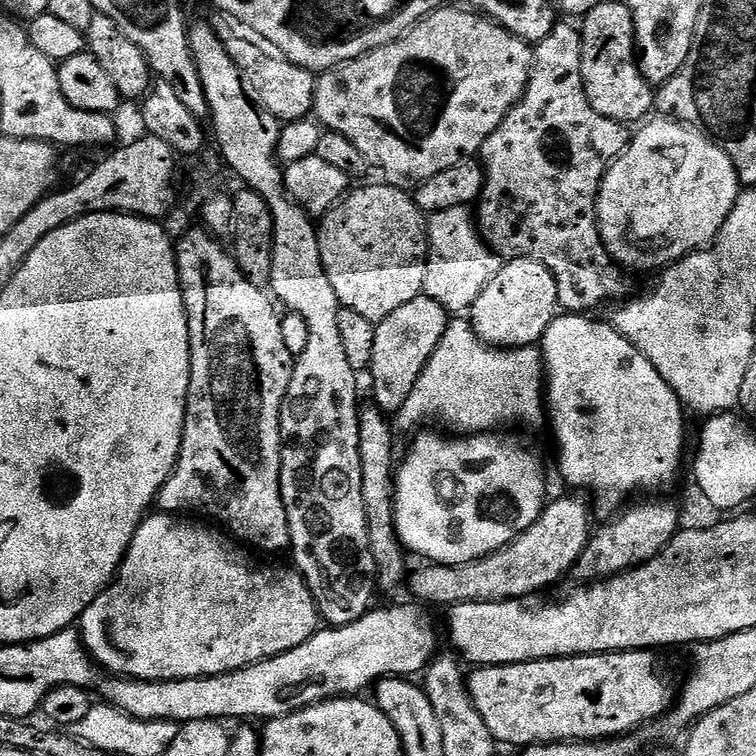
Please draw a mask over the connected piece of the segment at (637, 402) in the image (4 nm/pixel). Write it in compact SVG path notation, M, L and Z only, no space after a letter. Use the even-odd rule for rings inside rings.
M588 314L557 315L538 347L544 357L546 420L552 423L560 447L560 476L572 487L569 489L592 495L595 515L612 518L621 511L620 503L627 496L668 488L679 478L686 408L662 374L626 337L611 323L592 319L596 318Z

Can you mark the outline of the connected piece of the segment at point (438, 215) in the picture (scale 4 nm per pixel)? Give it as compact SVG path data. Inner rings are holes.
M455 208L431 213L428 226L428 265L423 295L438 302L449 313L460 314L486 290L490 278L498 274L502 263L499 256L485 244L480 229L468 208Z

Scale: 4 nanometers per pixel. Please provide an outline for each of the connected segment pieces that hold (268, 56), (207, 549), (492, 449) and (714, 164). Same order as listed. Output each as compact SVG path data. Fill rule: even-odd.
M220 19L224 20L215 21L214 24L218 38L222 42L222 46L226 46L226 54L230 54L234 66L238 66L242 82L253 101L263 111L274 114L274 118L284 124L309 119L316 106L317 73L313 69L298 66L285 56L261 46L251 35L241 31L231 19ZM259 46L265 49L259 48Z
M161 511L145 516L115 580L78 621L92 659L105 673L127 676L130 680L189 680L233 672L302 646L322 624L304 577L291 567L255 564L239 556L236 547L237 541L231 535L211 523L177 518Z
M424 432L408 448L404 461L399 461L394 472L396 485L396 532L400 535L400 542L409 553L417 552L425 556L425 561L433 564L469 564L475 560L481 560L483 556L489 556L492 552L502 550L507 544L512 544L523 532L530 530L538 522L546 507L548 496L548 484L544 481L544 468L540 460L528 448L523 448L512 436L496 436L498 434L468 434L464 440L451 440L448 436L439 436L436 432Z
M671 118L647 124L609 166L596 200L606 250L617 264L640 272L664 270L709 247L742 191L734 162L700 129Z

